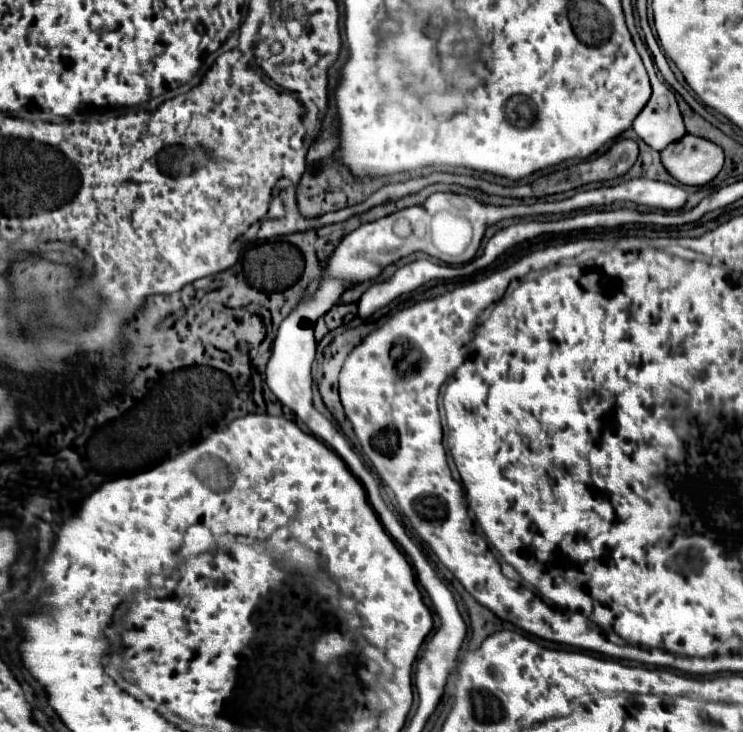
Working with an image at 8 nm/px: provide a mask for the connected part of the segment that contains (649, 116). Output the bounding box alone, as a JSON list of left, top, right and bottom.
[632,40,686,150]

